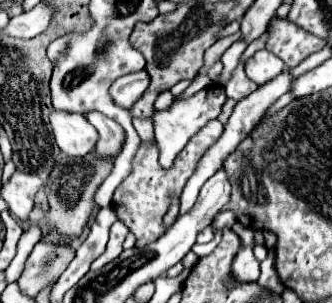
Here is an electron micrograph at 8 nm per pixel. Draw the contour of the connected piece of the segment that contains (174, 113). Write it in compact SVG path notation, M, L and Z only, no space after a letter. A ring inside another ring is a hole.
M209 85L203 91L195 93L191 99L183 99L173 103L169 109L165 111L155 111L153 119L155 119L155 139L159 145L159 163L163 167L171 167L171 163L175 161L175 157L181 153L181 149L185 147L185 143L211 119L217 119L221 113L223 103L227 101L225 89L221 85Z

